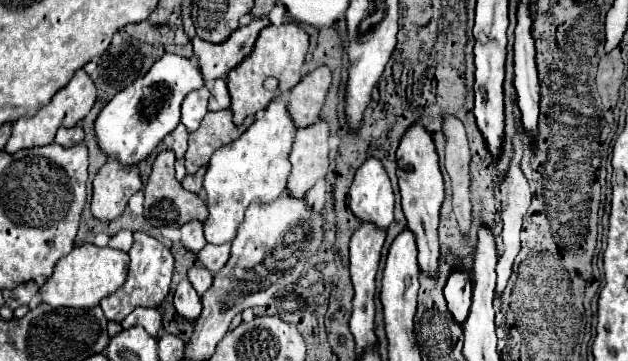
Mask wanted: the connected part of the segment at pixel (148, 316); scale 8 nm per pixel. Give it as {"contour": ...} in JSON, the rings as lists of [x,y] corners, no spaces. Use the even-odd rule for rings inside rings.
{"contour":[[[137,307],[135,311],[131,311],[121,321],[121,325],[123,325],[123,329],[129,329],[133,325],[143,325],[145,331],[155,337],[155,335],[161,333],[161,313],[157,309],[145,309],[145,307],[141,309],[141,307]]]}

